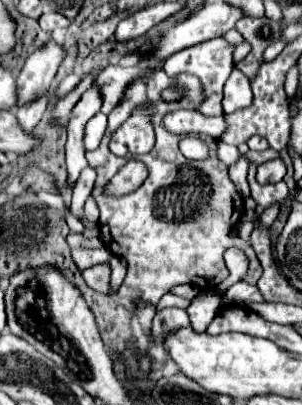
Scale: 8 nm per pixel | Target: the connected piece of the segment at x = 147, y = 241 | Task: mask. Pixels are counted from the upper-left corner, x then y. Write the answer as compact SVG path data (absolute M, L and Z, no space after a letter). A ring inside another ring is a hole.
M136 51L134 55L138 57L140 63L150 65L154 69L150 75L144 75L126 87L128 93L136 93L136 97L142 95L142 99L134 97L134 101L132 99L122 101L118 109L108 115L110 123L108 123L108 129L100 147L86 153L88 165L93 167L97 174L92 195L100 207L100 239L112 255L124 257L128 261L128 273L126 273L124 283L118 289L118 297L124 301L126 309L134 311L136 301L148 301L156 305L164 293L168 293L172 287L182 285L182 283L192 283L204 289L214 289L220 281L228 277L228 269L224 265L222 255L230 245L236 245L248 253L250 267L243 281L256 285L262 275L262 265L254 249L248 245L249 242L242 239L237 241L228 235L230 229L242 217L244 201L240 193L236 191L234 183L230 181L228 167L216 155L217 141L208 135L199 135L208 145L209 157L206 161L188 161L178 151L180 137L166 133L162 129L162 117L166 111L184 107L197 109L200 106L204 100L200 81L188 73L182 73L178 77L168 77L164 71L164 61L152 55L150 51ZM174 82L178 82L184 88L183 97L180 103L164 103L160 93ZM136 105L154 107L154 115L152 115L152 125L156 133L154 149L142 157L136 157L148 167L148 177L136 191L122 195L122 197L112 197L112 195L108 197L104 193L104 185L108 183L106 179L110 179L110 175L117 173L118 167L124 165L122 159L116 157L108 149L110 135L122 123L122 111L130 111ZM108 219L110 219L110 233L108 233Z

